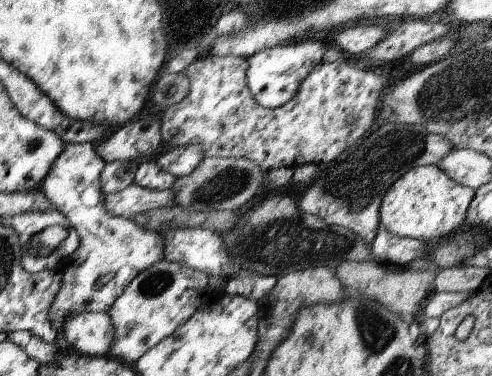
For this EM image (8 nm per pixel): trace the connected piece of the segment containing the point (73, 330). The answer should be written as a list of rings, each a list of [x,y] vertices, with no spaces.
[[[73,313],[67,315],[60,342],[80,355],[109,356],[114,327],[108,313]]]

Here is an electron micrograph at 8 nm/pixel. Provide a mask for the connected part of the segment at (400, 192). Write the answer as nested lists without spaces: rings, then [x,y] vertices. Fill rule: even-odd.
[[[436,165],[414,167],[399,177],[384,194],[379,212],[380,224],[390,234],[433,245],[459,231],[474,195],[472,187],[457,183]]]

